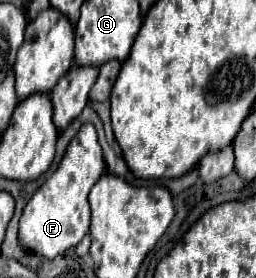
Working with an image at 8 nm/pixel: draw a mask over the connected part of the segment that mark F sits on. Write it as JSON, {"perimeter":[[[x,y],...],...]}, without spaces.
{"perimeter":[[[85,123],[75,139],[69,143],[63,161],[55,169],[55,173],[35,191],[29,203],[23,209],[23,217],[19,221],[19,245],[25,251],[35,255],[43,255],[47,259],[55,259],[65,251],[73,249],[89,231],[89,201],[87,195],[97,179],[105,171],[103,151],[97,141],[97,131],[91,123]]]}

